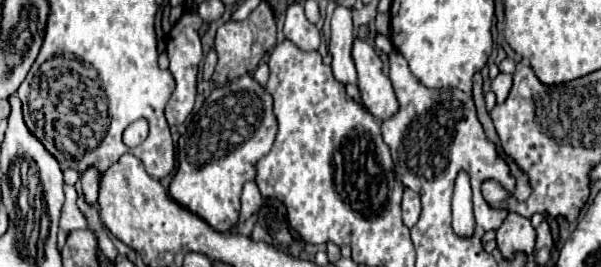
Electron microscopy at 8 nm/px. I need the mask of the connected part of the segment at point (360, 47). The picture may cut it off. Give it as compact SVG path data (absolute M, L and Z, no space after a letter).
M353 41L353 61L357 67L357 85L361 91L363 105L377 119L387 119L397 111L397 99L387 75L383 75L383 63L377 57L375 49L361 41Z

